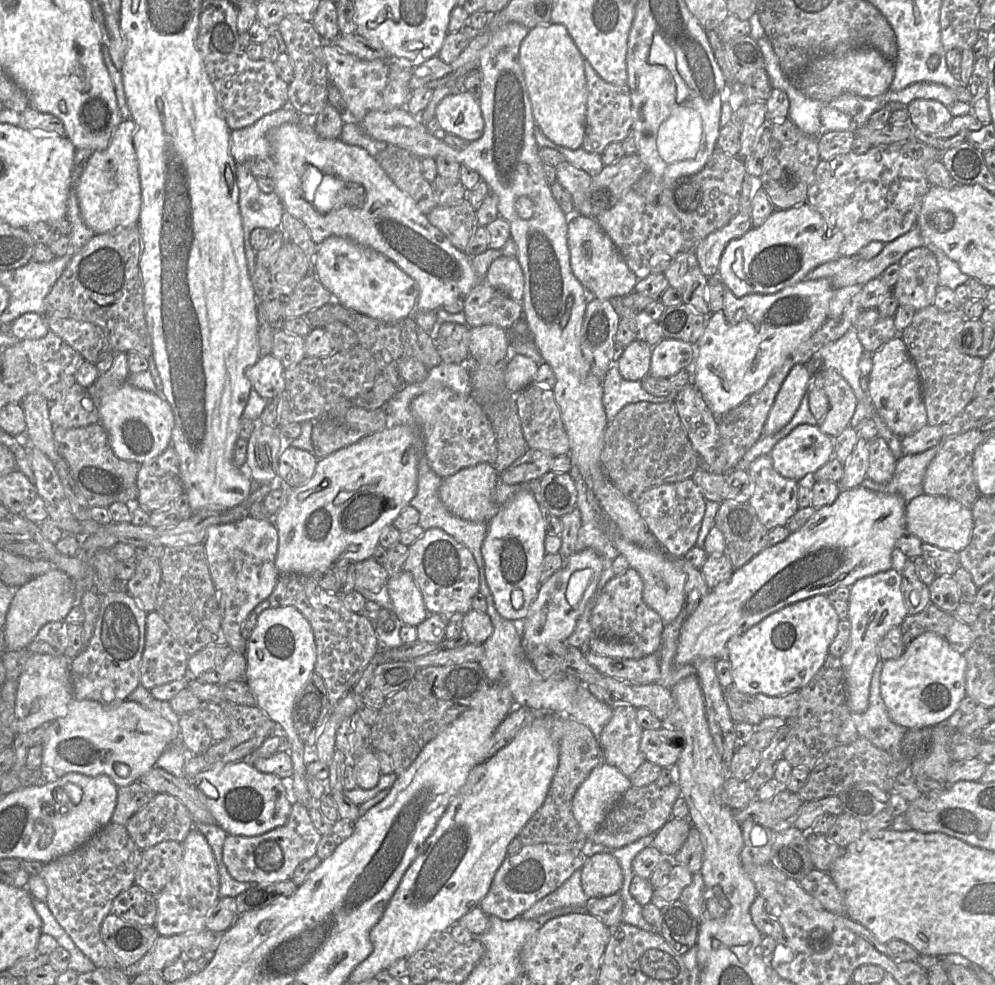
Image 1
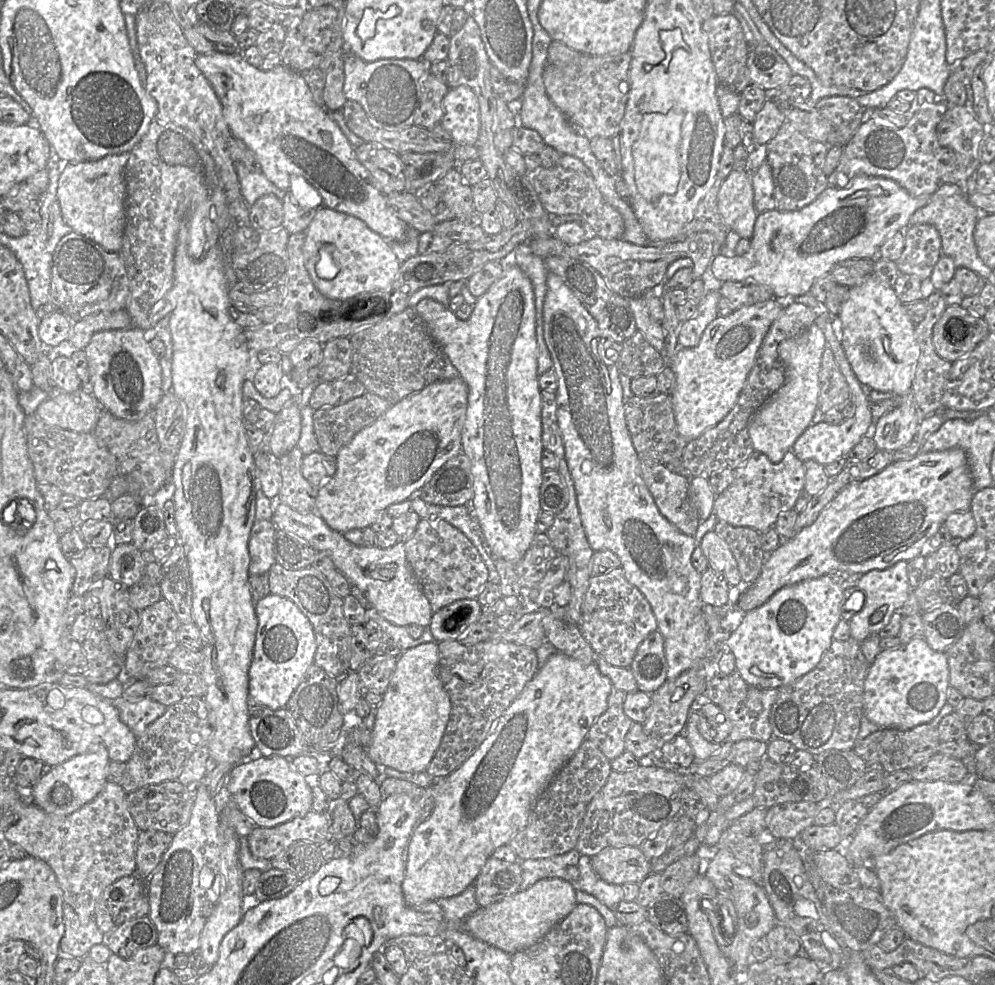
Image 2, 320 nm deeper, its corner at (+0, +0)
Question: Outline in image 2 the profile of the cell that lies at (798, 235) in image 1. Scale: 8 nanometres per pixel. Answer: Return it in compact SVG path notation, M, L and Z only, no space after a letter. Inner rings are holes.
M858 175L855 176L849 185L845 188L836 188L836 187L827 187L812 203L803 207L800 210L796 211L780 211L769 210L763 213L758 213L755 225L754 232L752 235L750 249L743 254L742 256L737 255L723 255L719 253L716 255L710 264L711 270L719 281L727 282L727 281L745 281L745 280L753 280L757 283L768 286L775 298L782 299L783 309L787 307L789 304L794 303L793 298L796 296L805 295L810 292L812 285L820 278L825 275L831 273L832 269L838 263L845 261L847 259L875 259L878 256L878 251L882 243L894 234L897 231L904 231L910 222L910 218L913 213L927 204L931 196L922 195L919 197L912 196L909 194L904 188L902 188L897 182L894 180L883 178L883 177L872 177L866 175Z

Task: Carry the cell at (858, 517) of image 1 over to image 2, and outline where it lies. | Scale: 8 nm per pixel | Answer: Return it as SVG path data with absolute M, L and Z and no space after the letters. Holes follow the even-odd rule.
M961 449L920 452L911 459L894 461L879 473L847 485L821 511L811 525L792 537L783 539L772 553L767 554L758 578L741 594L737 607L746 613L763 605L785 586L836 571L865 574L874 569L884 570L901 560L912 560L921 554L927 541L951 513L970 510L974 492L967 458Z

